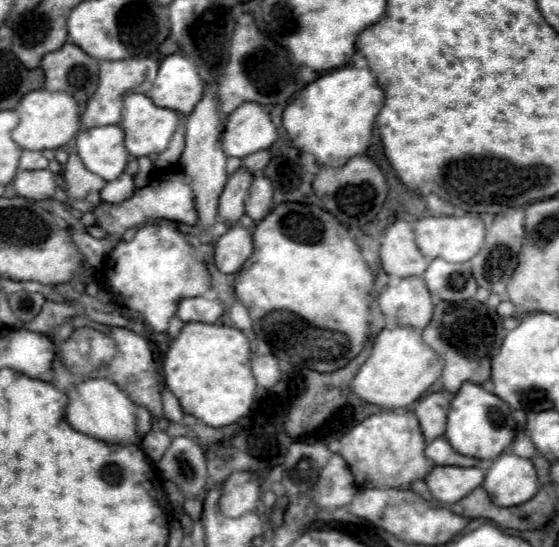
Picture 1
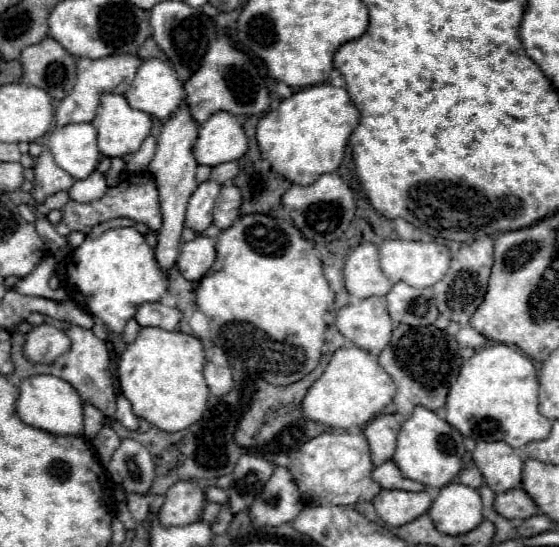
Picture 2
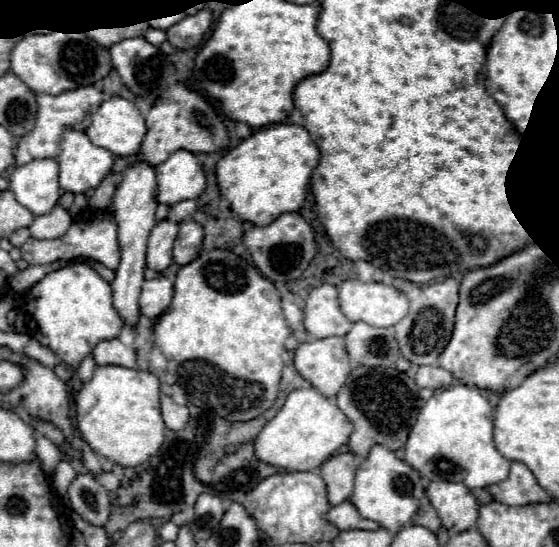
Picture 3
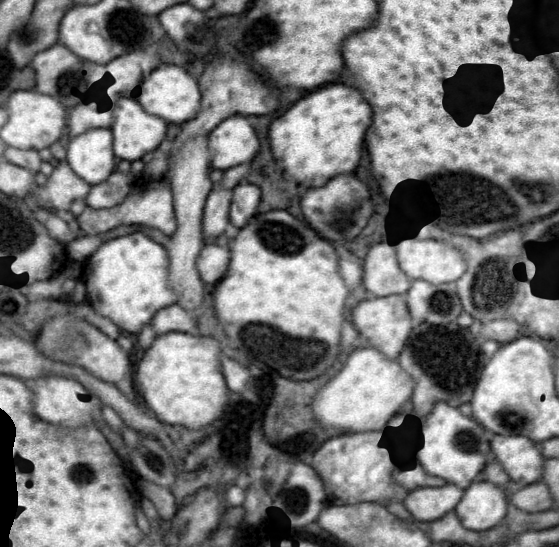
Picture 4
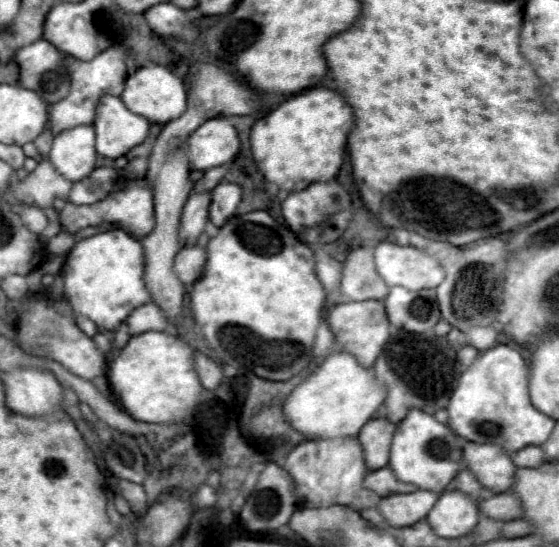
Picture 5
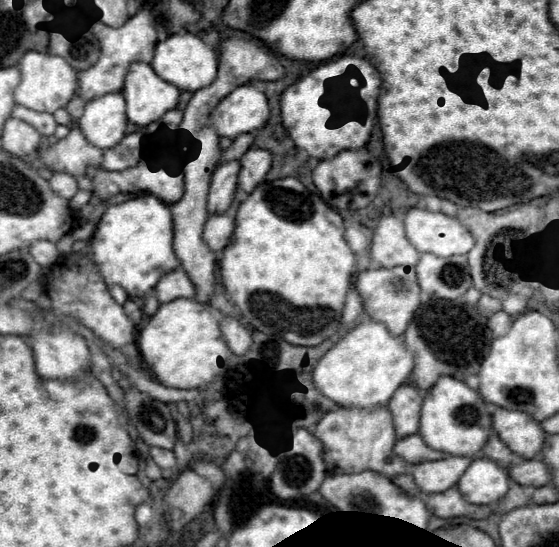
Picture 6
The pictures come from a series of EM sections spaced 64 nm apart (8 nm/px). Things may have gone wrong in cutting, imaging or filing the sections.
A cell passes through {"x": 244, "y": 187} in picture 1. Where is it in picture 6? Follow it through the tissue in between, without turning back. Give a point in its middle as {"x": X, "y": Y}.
{"x": 223, "y": 185}

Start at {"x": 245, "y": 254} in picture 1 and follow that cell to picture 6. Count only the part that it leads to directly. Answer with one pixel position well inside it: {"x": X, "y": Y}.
{"x": 218, "y": 231}

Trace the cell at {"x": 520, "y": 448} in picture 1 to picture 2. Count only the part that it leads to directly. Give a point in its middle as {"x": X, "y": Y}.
{"x": 470, "y": 476}

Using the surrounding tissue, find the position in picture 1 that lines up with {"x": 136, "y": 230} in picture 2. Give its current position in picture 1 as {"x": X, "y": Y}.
{"x": 169, "y": 228}

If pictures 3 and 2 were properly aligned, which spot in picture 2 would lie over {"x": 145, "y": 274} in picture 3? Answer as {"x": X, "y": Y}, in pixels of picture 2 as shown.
{"x": 184, "y": 237}

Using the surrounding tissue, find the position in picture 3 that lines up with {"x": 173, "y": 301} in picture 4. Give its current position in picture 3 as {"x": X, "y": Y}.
{"x": 112, "y": 335}

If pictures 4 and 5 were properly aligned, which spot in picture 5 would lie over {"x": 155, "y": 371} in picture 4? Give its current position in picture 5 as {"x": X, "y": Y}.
{"x": 132, "y": 368}

